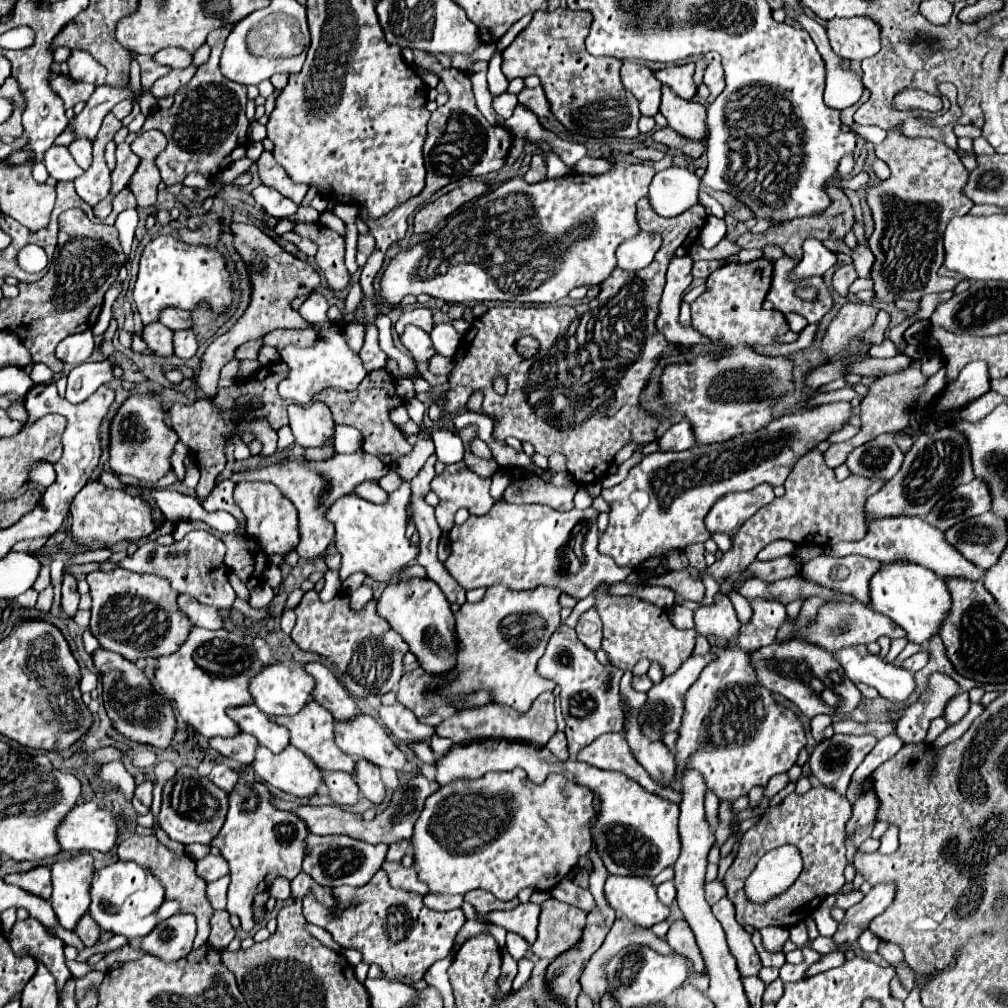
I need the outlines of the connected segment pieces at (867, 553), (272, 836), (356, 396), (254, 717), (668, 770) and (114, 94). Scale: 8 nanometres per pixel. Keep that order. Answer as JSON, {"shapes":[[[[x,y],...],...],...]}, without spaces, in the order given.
{"shapes":[[[[898,515],[898,517],[882,517],[872,519],[868,523],[866,537],[852,543],[836,543],[828,547],[826,551],[832,557],[844,557],[844,555],[862,555],[868,559],[876,559],[880,563],[892,563],[894,559],[910,559],[918,565],[924,565],[926,569],[934,571],[940,577],[964,577],[964,579],[982,579],[984,571],[974,567],[970,561],[966,561],[946,539],[944,533],[930,527],[922,517],[910,517],[910,515]]],[[[238,783],[228,793],[228,815],[212,845],[220,849],[230,867],[232,881],[228,887],[226,911],[240,917],[244,931],[254,929],[252,897],[256,893],[268,891],[268,885],[274,877],[294,879],[300,873],[308,835],[310,829],[302,819],[298,819],[298,815],[274,807],[272,793],[264,783]]],[[[384,369],[378,371],[370,371],[364,381],[360,383],[358,389],[350,391],[350,393],[342,393],[342,391],[334,391],[334,389],[324,389],[320,395],[316,393],[318,401],[326,403],[332,411],[332,417],[336,423],[344,423],[344,425],[352,425],[362,433],[362,449],[376,455],[378,459],[382,459],[386,465],[396,463],[398,459],[402,459],[404,455],[408,455],[412,451],[412,445],[408,445],[408,441],[402,437],[400,429],[390,421],[388,417],[388,409],[402,405],[402,399],[396,397],[396,379],[390,377]]],[[[254,703],[242,705],[242,707],[230,707],[230,709],[226,709],[226,715],[230,719],[234,719],[244,733],[254,735],[260,745],[268,747],[274,753],[282,751],[282,747],[288,745],[286,727],[272,723],[266,717],[266,713],[258,711],[258,707]]],[[[636,715],[630,717],[630,723],[626,725],[626,741],[638,759],[638,763],[650,773],[650,777],[662,785],[670,787],[676,781],[676,759],[670,753],[670,749],[662,741],[648,741],[642,737]]],[[[108,85],[96,87],[96,91],[88,99],[86,107],[82,109],[82,113],[74,115],[74,119],[68,123],[74,137],[88,137],[90,141],[94,141],[96,133],[100,131],[104,115],[110,113],[112,107],[122,99],[132,99],[130,87],[126,87],[126,91],[118,91]]]]}

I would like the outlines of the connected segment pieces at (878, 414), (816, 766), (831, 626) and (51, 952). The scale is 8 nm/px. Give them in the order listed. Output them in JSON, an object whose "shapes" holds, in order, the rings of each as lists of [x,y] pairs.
{"shapes":[[[[916,359],[906,371],[902,373],[894,373],[894,375],[886,375],[876,379],[870,387],[868,387],[868,395],[862,399],[860,405],[860,417],[862,417],[862,427],[860,431],[842,443],[832,443],[826,451],[826,461],[828,467],[838,467],[846,461],[846,455],[854,449],[860,447],[862,443],[882,435],[882,433],[890,433],[890,431],[902,431],[908,425],[908,407],[912,407],[912,403],[916,401],[916,397],[920,395],[920,387],[926,383],[926,377],[920,373],[920,359]]],[[[834,735],[824,739],[810,753],[810,771],[822,785],[832,787],[840,797],[844,797],[854,769],[864,761],[874,745],[876,739],[872,735]]],[[[830,599],[824,607],[820,607],[818,619],[816,623],[812,623],[810,627],[798,631],[796,637],[810,641],[814,645],[820,645],[828,651],[836,651],[838,647],[844,645],[866,645],[876,641],[880,635],[888,635],[888,637],[906,637],[906,631],[902,627],[898,627],[894,621],[890,621],[890,617],[878,615],[870,605],[862,605],[862,603],[840,603],[836,599]]],[[[28,917],[26,921],[16,921],[10,935],[10,947],[18,957],[34,957],[42,961],[46,969],[54,975],[58,993],[62,993],[64,985],[72,979],[70,969],[64,959],[64,941],[52,935],[40,921]]]]}

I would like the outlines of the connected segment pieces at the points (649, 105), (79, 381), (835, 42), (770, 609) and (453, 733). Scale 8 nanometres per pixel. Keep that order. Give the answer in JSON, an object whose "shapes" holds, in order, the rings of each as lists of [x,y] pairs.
{"shapes":[[[[624,61],[620,79],[626,91],[630,91],[640,101],[642,115],[656,115],[660,107],[660,89],[662,83],[654,77],[654,73],[640,63]]],[[[114,359],[86,361],[82,365],[76,365],[68,373],[66,399],[70,403],[80,403],[88,395],[92,395],[100,385],[114,381],[114,367],[118,367],[118,363]]],[[[848,17],[848,19],[830,19],[826,25],[828,37],[832,37],[832,51],[850,61],[862,61],[880,51],[880,25],[870,17]]],[[[754,599],[752,601],[754,615],[748,625],[742,625],[740,631],[740,647],[744,653],[756,651],[756,647],[764,647],[774,643],[778,629],[786,623],[786,607],[780,601],[770,599]]],[[[550,691],[538,695],[530,709],[526,713],[518,713],[510,705],[498,705],[498,703],[488,703],[482,707],[472,707],[472,709],[460,709],[456,715],[450,719],[442,721],[436,727],[438,737],[448,737],[456,745],[464,745],[470,741],[480,741],[480,739],[508,739],[508,741],[522,741],[522,743],[536,743],[536,745],[546,745],[548,739],[556,733],[556,719],[554,719],[554,695]]]]}

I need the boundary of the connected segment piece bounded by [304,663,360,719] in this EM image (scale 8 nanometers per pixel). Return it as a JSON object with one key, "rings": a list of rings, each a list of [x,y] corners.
{"rings":[[[304,663],[304,669],[310,671],[316,681],[312,699],[326,707],[334,719],[350,719],[360,713],[350,693],[340,685],[340,681],[328,667],[324,667],[322,663]]]}

